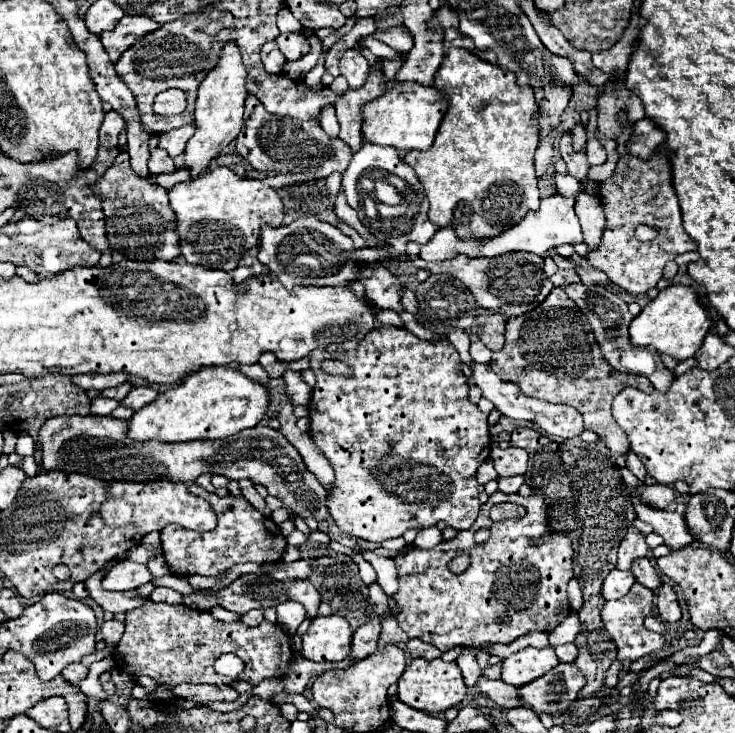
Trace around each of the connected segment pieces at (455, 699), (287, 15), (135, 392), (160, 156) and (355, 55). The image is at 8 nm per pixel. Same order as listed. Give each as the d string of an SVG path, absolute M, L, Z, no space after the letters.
M414 659L406 671L402 673L400 681L398 681L398 699L414 709L420 709L420 711L426 711L430 715L434 713L440 713L440 711L446 711L454 705L458 705L464 695L468 693L468 687L464 685L464 679L462 679L462 673L460 673L460 667L452 661L452 663L446 663L442 659L432 659L432 661L426 661L426 659Z
M280 9L278 15L276 15L276 19L278 19L278 29L280 29L280 31L304 31L304 33L310 33L310 29L304 29L304 27L292 17L292 13L290 13L288 9Z
M134 387L122 401L120 405L130 407L130 409L140 409L144 405L148 405L150 401L154 401L158 397L158 393L152 387Z
M160 147L150 153L148 169L150 169L152 175L158 175L158 173L174 173L174 171L176 171L174 161L170 159L170 155L168 155L166 151L162 151Z
M354 47L346 49L342 53L342 57L340 57L340 75L346 77L350 89L358 89L358 87L364 85L364 81L368 77L368 69L370 69L368 61Z

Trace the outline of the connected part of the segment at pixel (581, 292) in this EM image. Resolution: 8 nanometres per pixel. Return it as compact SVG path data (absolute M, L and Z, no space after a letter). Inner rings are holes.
M584 283L566 285L566 287L562 287L562 291L588 317L588 321L592 325L592 331L594 331L594 337L596 337L596 341L598 341L598 345L602 349L602 355L606 357L606 361L614 369L624 371L624 373L638 373L638 375L646 375L646 377L652 377L654 375L654 387L658 391L666 391L670 387L670 383L674 381L674 373L670 373L662 365L658 353L656 353L656 357L650 351L644 353L644 355L632 355L632 353L636 353L634 347L628 341L628 325L632 321L632 313L628 311L628 305L618 295L614 295L612 291L608 291L604 285L584 285ZM626 353L630 353L630 355L626 355Z

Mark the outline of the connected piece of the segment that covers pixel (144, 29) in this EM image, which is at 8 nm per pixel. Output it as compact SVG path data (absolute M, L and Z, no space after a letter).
M124 15L114 31L106 31L100 35L100 41L110 55L110 61L116 63L130 45L134 45L142 35L154 29L158 29L158 23L148 15Z

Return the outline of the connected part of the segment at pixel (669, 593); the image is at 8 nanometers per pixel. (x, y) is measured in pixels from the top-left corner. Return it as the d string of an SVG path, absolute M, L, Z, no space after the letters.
M662 585L656 595L656 611L662 621L672 623L680 619L680 603L676 599L676 591L670 585Z

